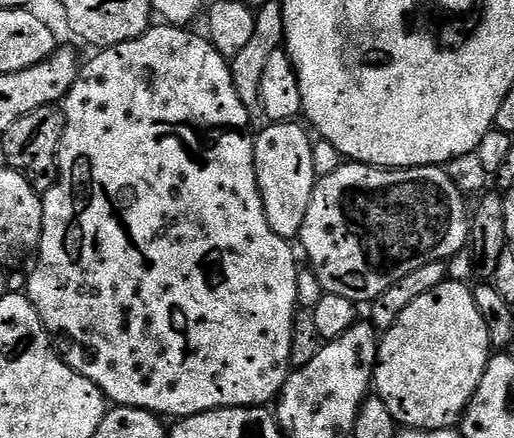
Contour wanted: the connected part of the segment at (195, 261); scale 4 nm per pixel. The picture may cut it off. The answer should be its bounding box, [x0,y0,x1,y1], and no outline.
[25,23,300,419]

